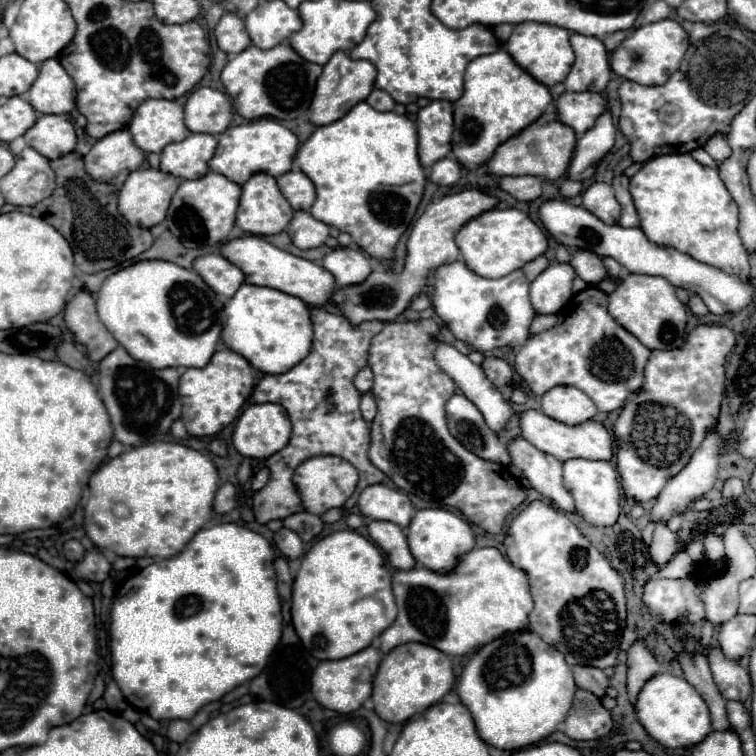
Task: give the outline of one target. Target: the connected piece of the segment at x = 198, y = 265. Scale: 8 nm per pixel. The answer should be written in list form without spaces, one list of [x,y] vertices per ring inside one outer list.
[[[204,254],[192,262],[192,270],[202,276],[202,280],[216,292],[226,298],[232,298],[236,288],[244,282],[244,274],[238,266],[228,262],[220,254]]]

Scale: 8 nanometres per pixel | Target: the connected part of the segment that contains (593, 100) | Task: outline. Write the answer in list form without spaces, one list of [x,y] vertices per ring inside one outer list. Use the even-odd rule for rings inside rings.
[[[564,92],[556,100],[556,116],[576,134],[584,134],[606,108],[606,98],[598,92]]]

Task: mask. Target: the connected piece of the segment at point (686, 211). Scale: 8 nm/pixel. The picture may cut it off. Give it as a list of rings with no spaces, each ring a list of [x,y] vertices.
[[[664,154],[648,160],[636,174],[630,178],[630,194],[634,196],[634,206],[640,216],[640,224],[648,240],[660,246],[676,248],[698,262],[716,266],[728,274],[736,274],[742,278],[748,278],[750,264],[748,264],[748,252],[742,246],[742,240],[738,236],[738,206],[732,200],[730,192],[726,190],[718,170],[702,166],[696,162],[690,154]]]

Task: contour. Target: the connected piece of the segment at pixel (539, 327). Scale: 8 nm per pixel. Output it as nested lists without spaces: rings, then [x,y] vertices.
[[[552,314],[552,316],[536,316],[536,320],[534,320],[532,326],[530,326],[530,332],[532,332],[532,334],[544,332],[544,330],[556,326],[556,322],[558,322],[558,316],[556,316],[556,314]]]

